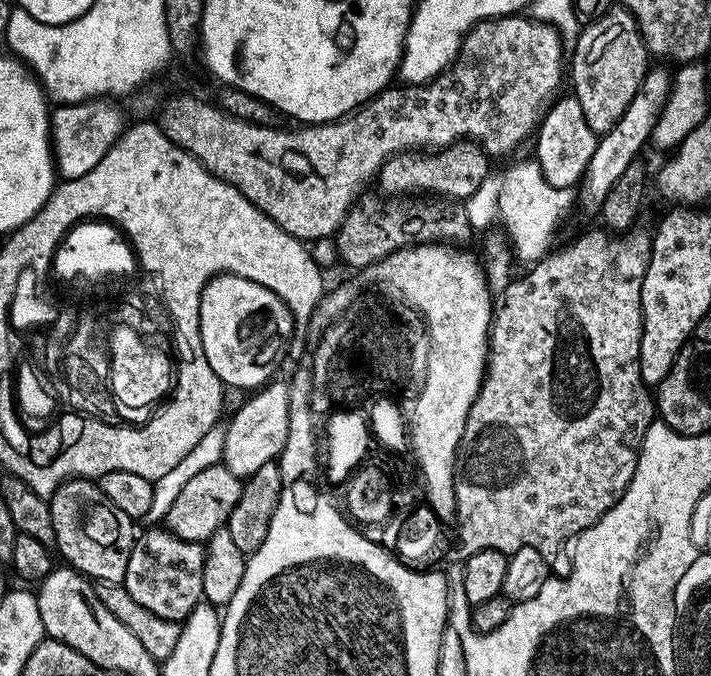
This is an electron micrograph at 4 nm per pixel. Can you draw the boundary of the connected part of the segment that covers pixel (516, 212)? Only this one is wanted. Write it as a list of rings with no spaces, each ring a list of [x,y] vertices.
[[[528,158],[518,163],[513,170],[504,176],[489,175],[474,194],[468,196],[463,203],[466,216],[474,230],[489,229],[498,216],[500,198],[512,202],[512,232],[508,234],[509,243],[512,245],[513,255],[525,264],[533,264],[547,255],[552,236],[558,224],[567,216],[576,198],[573,191],[568,188],[551,186],[542,174],[541,166],[535,159]]]

